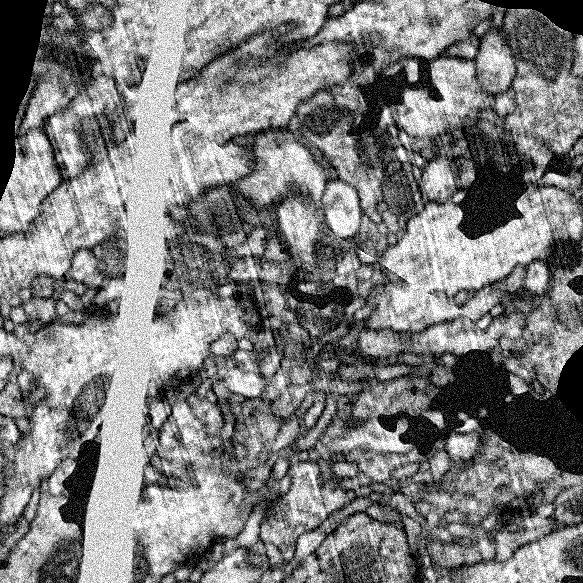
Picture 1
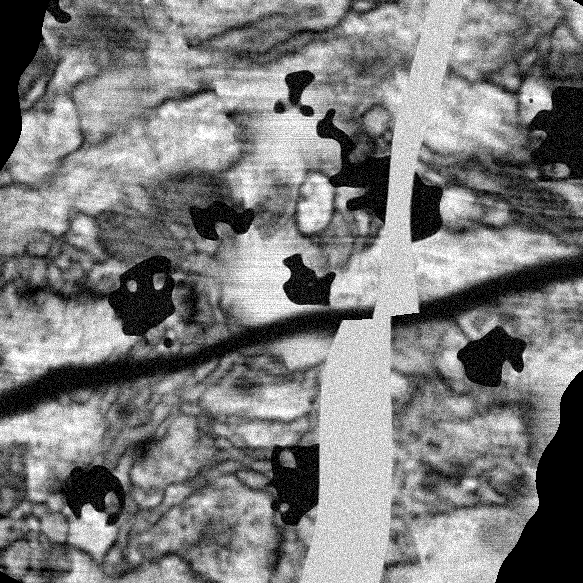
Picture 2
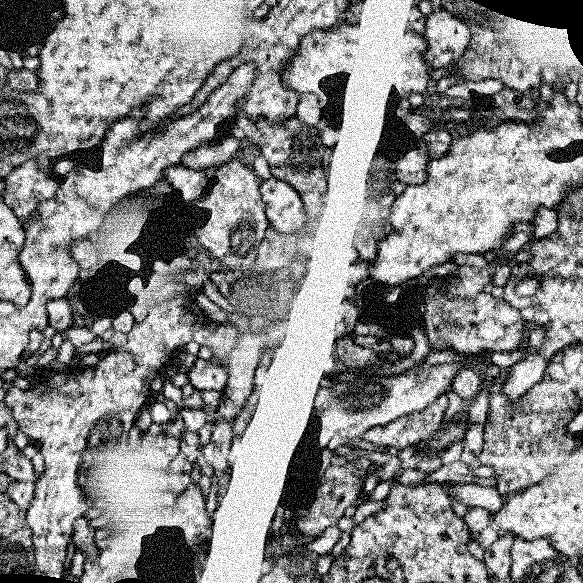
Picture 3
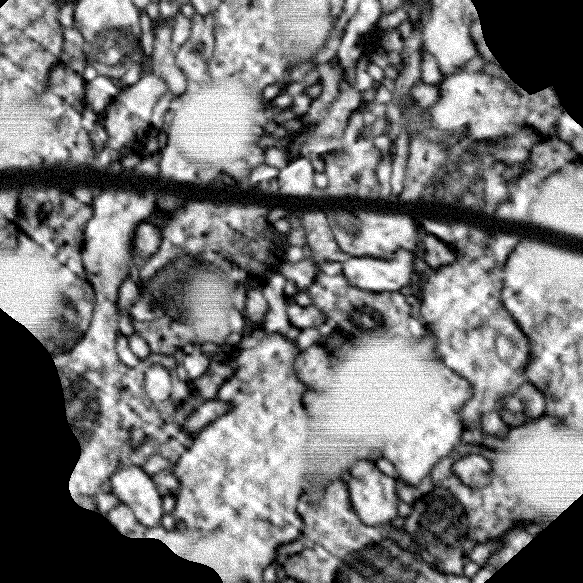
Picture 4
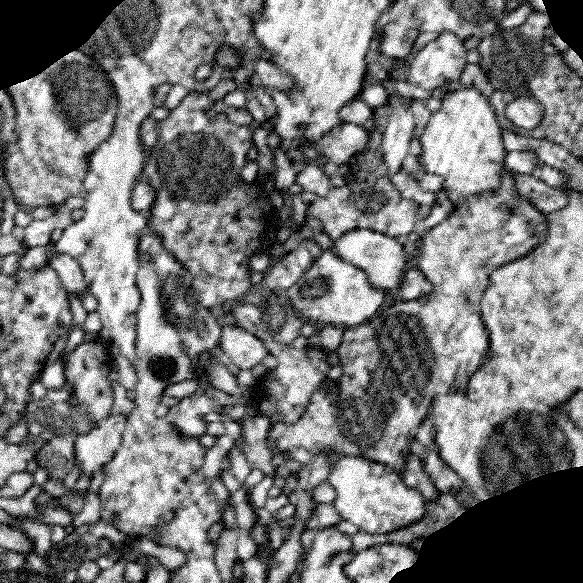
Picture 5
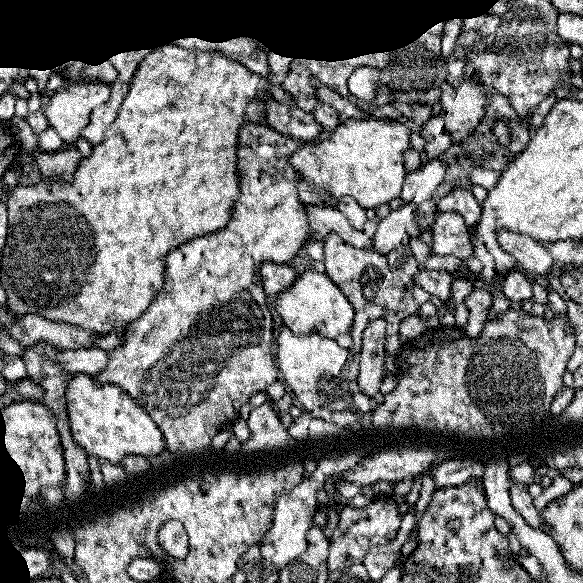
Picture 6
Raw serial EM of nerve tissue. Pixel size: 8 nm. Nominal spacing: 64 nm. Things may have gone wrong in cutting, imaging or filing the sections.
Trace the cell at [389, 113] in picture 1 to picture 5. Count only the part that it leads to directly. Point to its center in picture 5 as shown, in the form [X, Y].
[428, 182]

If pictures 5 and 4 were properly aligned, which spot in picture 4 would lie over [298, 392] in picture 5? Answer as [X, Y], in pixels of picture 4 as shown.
[362, 160]

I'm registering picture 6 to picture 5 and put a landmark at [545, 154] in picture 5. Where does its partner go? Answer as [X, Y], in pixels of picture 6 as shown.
[315, 89]

